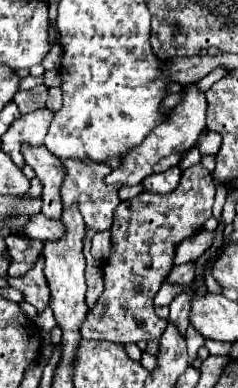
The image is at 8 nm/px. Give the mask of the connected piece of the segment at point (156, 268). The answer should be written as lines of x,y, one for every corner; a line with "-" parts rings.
201,164
191,166
183,172
179,188
171,194
153,194
153,192
141,192
139,196
125,200
117,206
115,210
115,222
111,226
111,242
113,250
109,260
103,266
103,278
105,278
105,290
99,296
97,304
89,310
87,320
81,326
81,334
87,340
107,340
107,342
117,342
117,344
135,344
139,340
145,342
155,342
159,344
159,338
163,336
163,330
167,328
167,320
159,318
155,314
153,306
153,296
165,282
169,270
175,264
175,250
181,244
181,240
193,236
203,228
203,224
211,218
211,208
213,208
213,198
215,198
215,186
211,180
211,172
203,168

